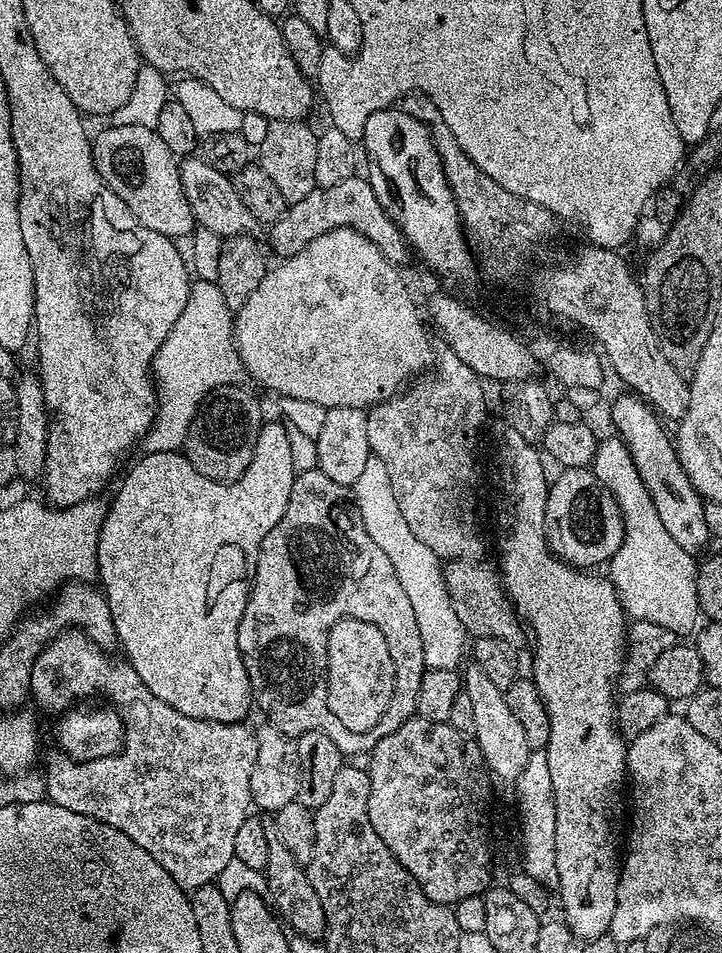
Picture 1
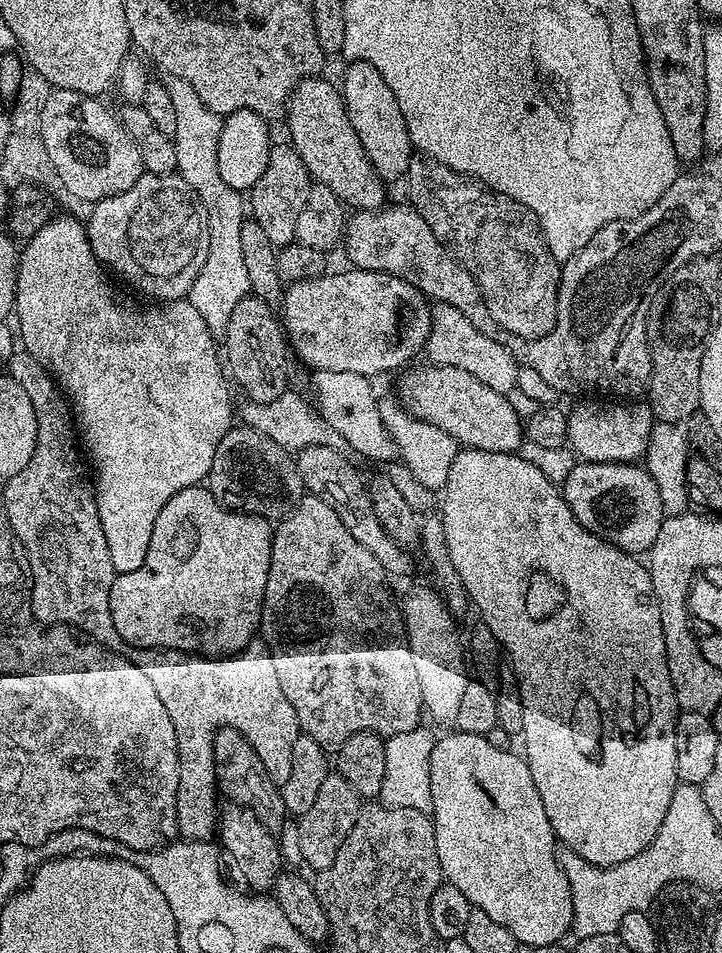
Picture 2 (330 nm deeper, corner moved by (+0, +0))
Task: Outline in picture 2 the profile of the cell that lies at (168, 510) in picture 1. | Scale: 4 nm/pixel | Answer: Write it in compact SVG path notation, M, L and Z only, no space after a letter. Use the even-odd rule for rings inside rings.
M197 486L194 488L187 488L178 494L174 494L170 498L170 502L166 502L166 506L162 506L162 514L158 514L158 522L154 522L154 534L150 538L150 550L146 550L146 558L142 562L142 566L138 566L138 570L130 570L129 572L122 572L117 575L116 581L112 583L110 590L110 610L112 615L110 617L111 627L116 627L117 632L132 644L141 644L141 649L144 650L179 650L189 654L235 654L241 652L243 648L247 648L249 644L253 643L254 637L257 635L260 627L260 612L264 608L264 595L266 594L266 578L270 574L270 562L272 561L272 538L274 535L274 524L264 517L264 514L257 514L255 511L247 510L248 512L235 512L232 508L227 508L224 504L219 504L210 493L204 489L204 486Z

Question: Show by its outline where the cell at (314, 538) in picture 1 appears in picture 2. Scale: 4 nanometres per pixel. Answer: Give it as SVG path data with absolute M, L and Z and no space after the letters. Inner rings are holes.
M305 494L296 501L295 508L287 513L288 516L275 529L272 538L272 561L270 562L270 574L266 578L266 594L264 595L264 608L260 612L260 627L263 643L267 644L273 655L274 667L278 670L278 682L282 682L282 690L286 698L294 706L298 714L298 722L303 735L314 738L325 746L339 746L350 738L355 732L379 732L387 738L394 734L402 734L411 728L421 727L425 719L424 687L418 670L416 654L412 651L412 645L408 643L406 625L402 615L401 605L396 604L393 589L390 587L388 575L382 570L382 562L346 530L339 511L325 497L319 494Z

